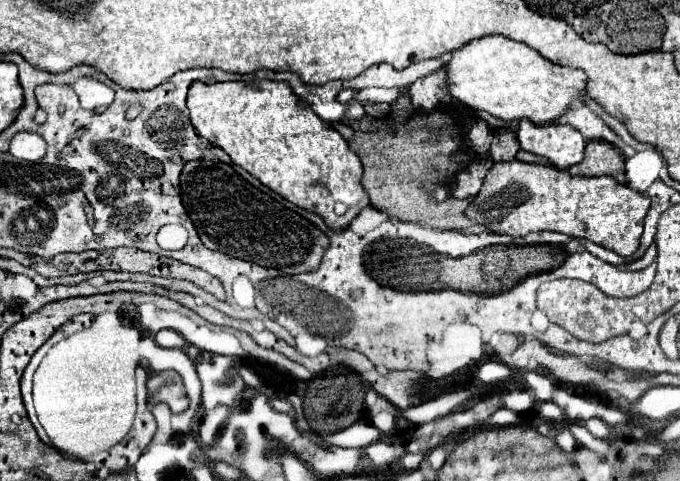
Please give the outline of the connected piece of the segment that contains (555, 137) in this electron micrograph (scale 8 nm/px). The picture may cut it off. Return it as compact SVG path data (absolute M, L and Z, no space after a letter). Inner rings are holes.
M523 119L517 139L525 151L549 159L561 171L583 159L585 139L571 125L533 125Z

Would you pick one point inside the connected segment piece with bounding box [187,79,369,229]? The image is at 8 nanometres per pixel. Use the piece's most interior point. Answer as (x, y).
(263, 126)

